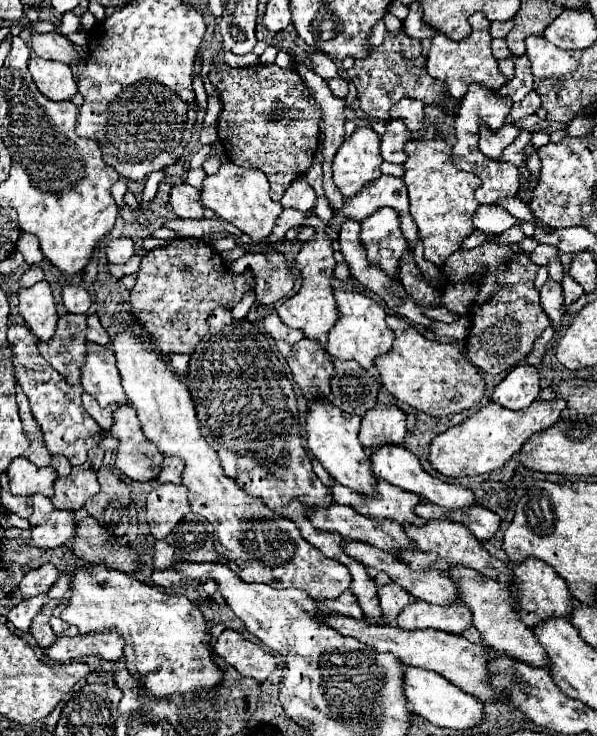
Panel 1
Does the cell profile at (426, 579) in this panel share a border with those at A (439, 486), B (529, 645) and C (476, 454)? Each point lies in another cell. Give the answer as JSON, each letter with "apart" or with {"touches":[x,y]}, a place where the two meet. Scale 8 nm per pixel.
{"A":"apart","B":{"touches":[455,584]},"C":"apart"}

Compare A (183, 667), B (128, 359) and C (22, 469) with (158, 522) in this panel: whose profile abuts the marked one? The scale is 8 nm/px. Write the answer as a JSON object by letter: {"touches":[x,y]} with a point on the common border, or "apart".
{"A":"apart","B":{"touches":[187,495]},"C":"apart"}

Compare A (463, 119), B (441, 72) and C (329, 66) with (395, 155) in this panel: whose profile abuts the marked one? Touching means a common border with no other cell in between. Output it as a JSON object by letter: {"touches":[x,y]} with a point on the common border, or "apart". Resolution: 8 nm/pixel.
{"A":"apart","B":"apart","C":"apart"}

